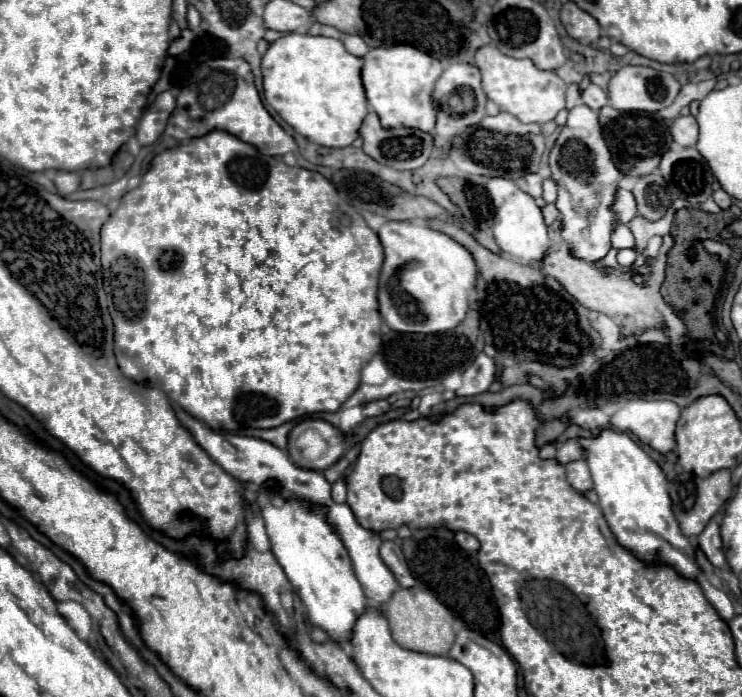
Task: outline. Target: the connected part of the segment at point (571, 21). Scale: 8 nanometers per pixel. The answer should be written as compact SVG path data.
M567 2L561 8L561 22L567 30L567 34L581 44L593 44L601 36L601 26L593 16L589 16L585 10L577 8L577 4Z

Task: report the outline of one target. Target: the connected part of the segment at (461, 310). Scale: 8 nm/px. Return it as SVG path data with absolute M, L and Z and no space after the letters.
M385 222L377 234L385 248L385 262L379 278L379 312L383 320L397 332L421 334L445 332L461 324L469 308L467 296L473 292L477 280L477 266L473 264L473 256L469 256L469 252L465 252L465 248L461 248L461 244L457 244L453 238L425 224Z

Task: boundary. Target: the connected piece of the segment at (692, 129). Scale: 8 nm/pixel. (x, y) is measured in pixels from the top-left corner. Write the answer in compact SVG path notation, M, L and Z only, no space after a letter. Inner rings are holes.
M679 116L671 126L673 142L679 146L695 146L699 136L699 126L693 116Z

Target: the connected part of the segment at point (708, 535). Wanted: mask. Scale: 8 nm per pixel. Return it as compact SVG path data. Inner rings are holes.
M711 520L707 528L699 534L699 548L705 552L705 556L711 560L713 566L723 568L725 566L725 554L723 554L723 544L721 544L721 534L719 534L719 524Z

